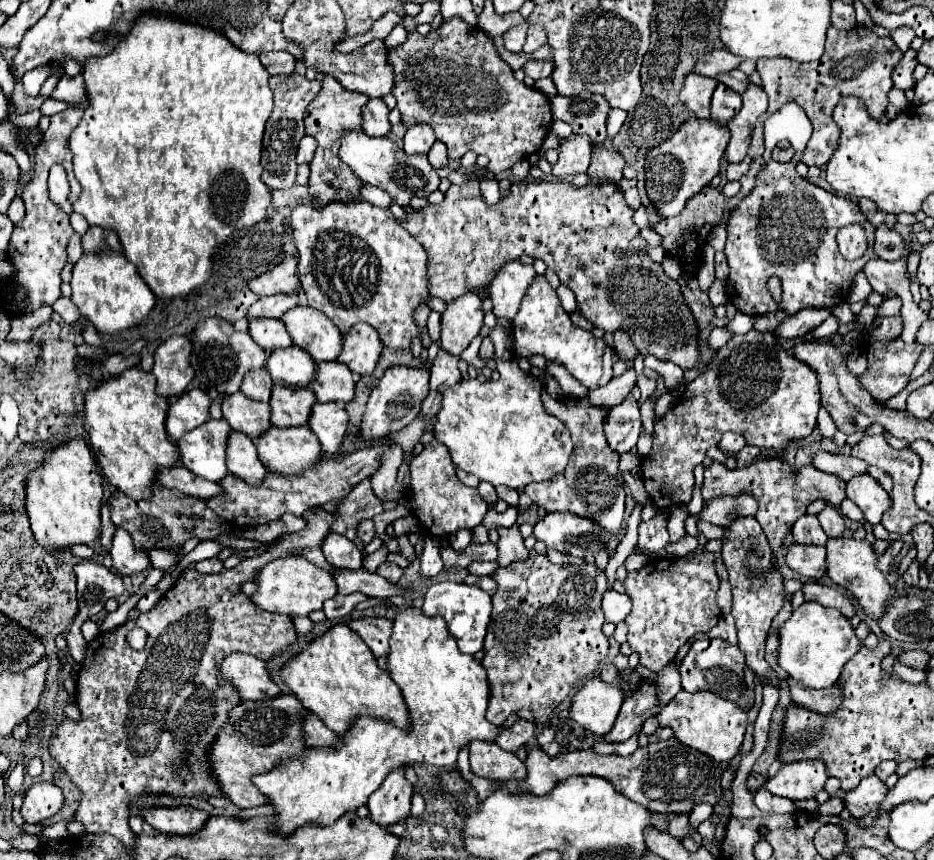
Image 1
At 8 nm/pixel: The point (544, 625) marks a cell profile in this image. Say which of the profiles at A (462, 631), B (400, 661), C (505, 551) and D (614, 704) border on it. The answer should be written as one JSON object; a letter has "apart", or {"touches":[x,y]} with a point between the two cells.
{"A":{"touches":[489,623]},"B":{"touches":[489,698]},"C":{"touches":[518,561]},"D":{"touches":[586,679]}}

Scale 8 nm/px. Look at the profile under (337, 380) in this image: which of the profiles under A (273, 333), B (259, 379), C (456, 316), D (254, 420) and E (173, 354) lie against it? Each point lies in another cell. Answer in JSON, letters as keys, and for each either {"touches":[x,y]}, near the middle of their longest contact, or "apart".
{"A":"apart","B":"apart","C":"apart","D":"apart","E":"apart"}

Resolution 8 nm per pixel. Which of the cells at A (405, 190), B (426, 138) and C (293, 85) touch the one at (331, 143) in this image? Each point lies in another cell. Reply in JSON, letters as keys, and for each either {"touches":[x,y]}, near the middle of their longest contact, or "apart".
{"A":{"touches":[346,163]},"B":"apart","C":{"touches":[307,106]}}

